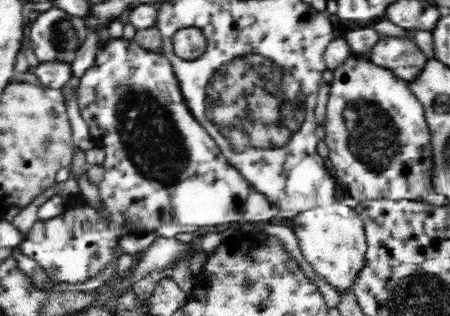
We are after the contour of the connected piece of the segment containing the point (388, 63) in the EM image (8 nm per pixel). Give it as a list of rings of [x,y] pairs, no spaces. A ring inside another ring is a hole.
[[[380,38],[368,54],[365,56],[369,62],[392,71],[396,78],[408,83],[417,79],[429,59],[410,38]]]

